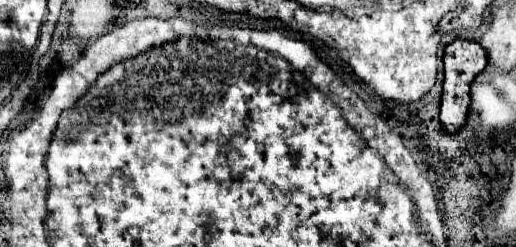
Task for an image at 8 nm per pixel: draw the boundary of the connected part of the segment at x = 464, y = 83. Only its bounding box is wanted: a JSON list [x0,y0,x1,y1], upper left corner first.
[440,39,488,133]

